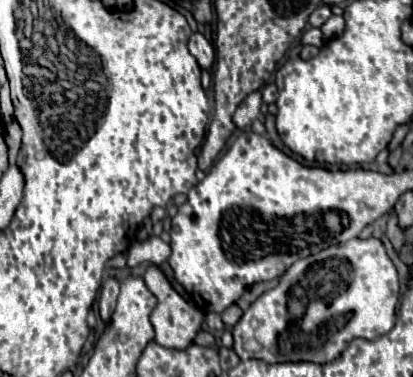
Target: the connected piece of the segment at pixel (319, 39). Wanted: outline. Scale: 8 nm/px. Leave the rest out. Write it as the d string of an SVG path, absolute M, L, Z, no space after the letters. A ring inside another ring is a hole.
M308 28L302 36L302 44L312 44L312 46L322 46L326 42L324 34L320 32L320 28Z

